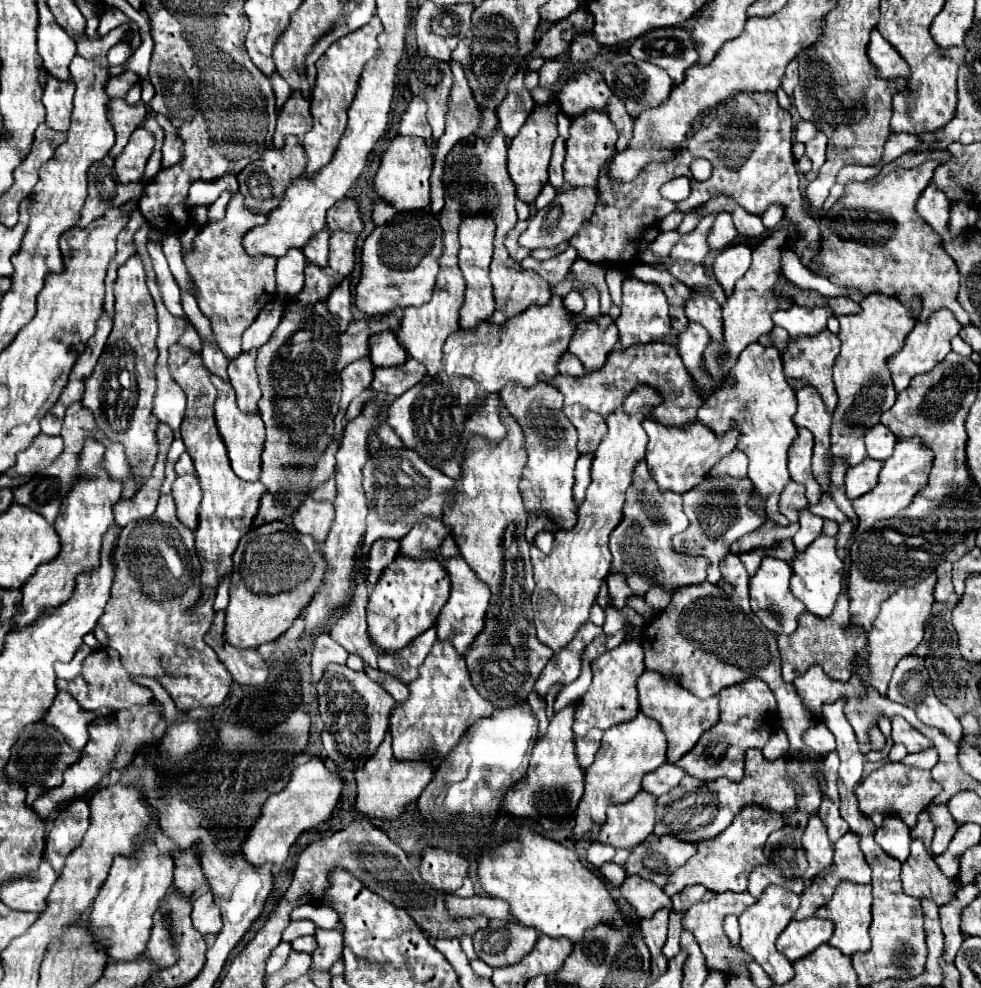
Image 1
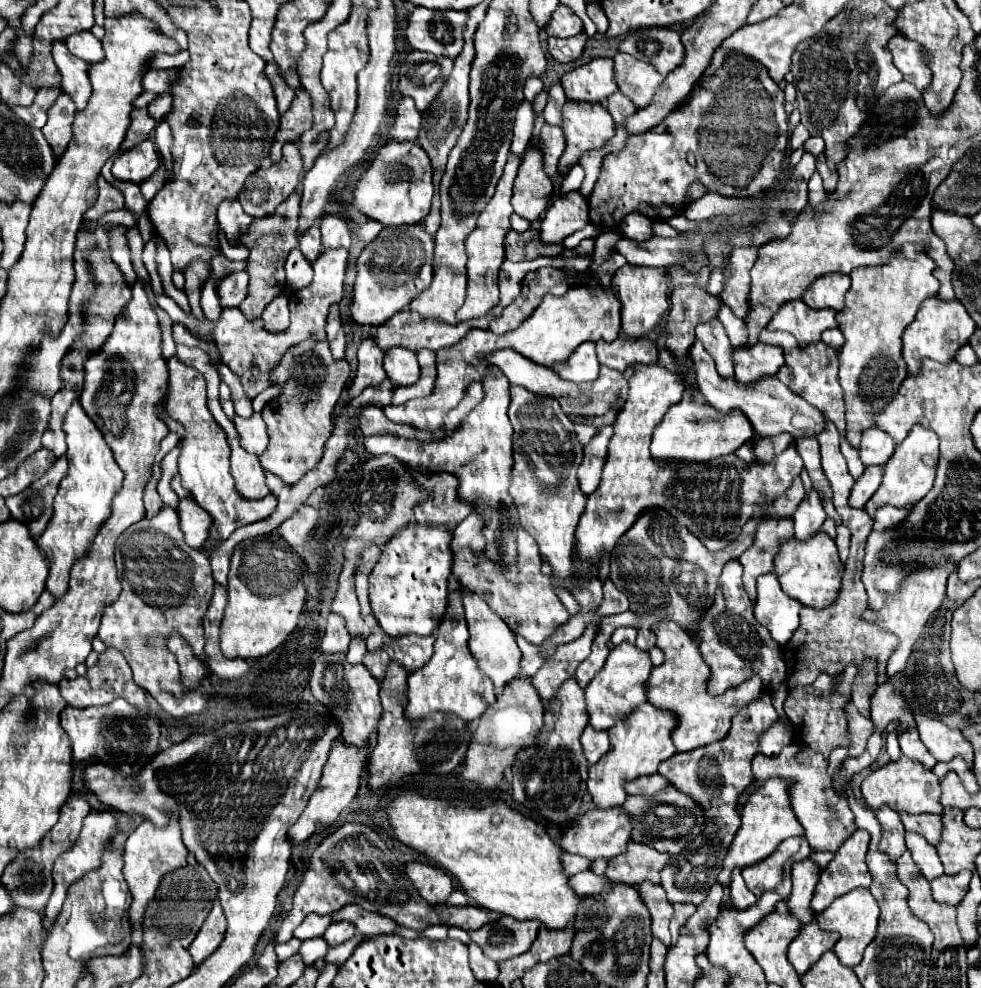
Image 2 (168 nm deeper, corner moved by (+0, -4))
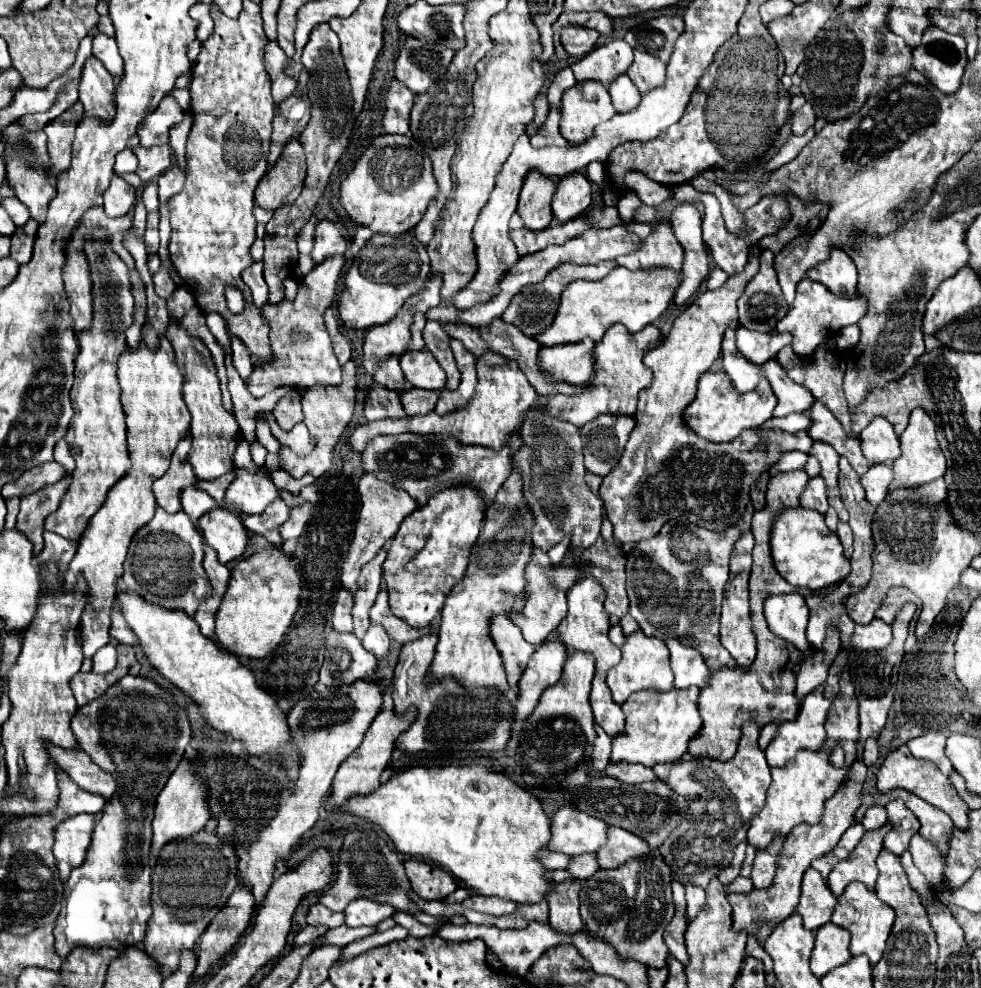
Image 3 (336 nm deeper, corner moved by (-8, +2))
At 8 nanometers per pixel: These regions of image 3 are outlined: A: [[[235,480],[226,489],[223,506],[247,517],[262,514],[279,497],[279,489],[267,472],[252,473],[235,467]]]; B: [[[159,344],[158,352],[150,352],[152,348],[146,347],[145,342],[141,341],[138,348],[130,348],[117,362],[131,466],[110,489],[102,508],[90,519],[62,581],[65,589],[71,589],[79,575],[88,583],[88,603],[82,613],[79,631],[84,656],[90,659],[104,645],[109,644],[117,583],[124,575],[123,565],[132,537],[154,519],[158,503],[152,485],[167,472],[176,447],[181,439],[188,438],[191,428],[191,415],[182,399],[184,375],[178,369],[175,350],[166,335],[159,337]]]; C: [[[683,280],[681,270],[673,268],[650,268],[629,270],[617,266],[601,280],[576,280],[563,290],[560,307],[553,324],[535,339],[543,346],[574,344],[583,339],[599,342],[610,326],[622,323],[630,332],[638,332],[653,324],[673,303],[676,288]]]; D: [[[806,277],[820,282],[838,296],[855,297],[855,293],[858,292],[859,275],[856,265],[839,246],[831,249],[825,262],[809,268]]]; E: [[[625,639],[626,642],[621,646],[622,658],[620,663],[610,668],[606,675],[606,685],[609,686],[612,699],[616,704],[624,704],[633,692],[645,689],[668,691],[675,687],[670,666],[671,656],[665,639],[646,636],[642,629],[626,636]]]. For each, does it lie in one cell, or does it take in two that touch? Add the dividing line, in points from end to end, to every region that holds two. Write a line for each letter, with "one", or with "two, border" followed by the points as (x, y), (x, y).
A: one
B: one
C: one
D: one
E: one

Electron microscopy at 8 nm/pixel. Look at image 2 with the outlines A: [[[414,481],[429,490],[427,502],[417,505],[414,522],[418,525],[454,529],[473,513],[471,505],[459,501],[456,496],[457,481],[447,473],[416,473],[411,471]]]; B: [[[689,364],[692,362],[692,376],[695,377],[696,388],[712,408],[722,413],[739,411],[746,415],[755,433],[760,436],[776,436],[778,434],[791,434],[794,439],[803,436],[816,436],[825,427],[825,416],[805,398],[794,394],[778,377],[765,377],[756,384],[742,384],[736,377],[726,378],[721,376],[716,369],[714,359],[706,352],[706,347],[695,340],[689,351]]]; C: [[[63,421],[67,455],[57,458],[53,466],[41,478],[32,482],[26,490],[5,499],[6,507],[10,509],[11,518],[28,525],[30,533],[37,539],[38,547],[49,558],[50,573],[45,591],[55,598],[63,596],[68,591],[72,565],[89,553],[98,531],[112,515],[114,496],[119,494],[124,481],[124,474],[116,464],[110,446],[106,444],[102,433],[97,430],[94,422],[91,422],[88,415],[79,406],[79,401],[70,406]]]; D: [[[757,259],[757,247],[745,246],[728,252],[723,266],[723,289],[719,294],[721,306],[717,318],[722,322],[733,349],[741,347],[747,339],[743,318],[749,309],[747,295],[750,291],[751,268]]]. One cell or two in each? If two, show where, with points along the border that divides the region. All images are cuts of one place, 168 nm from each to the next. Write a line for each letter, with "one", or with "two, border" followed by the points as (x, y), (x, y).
A: one
B: one
C: two, border (67, 455), (66, 474), (59, 482), (53, 498), (51, 517), (37, 539)
D: two, border (721, 303), (723, 302), (735, 315), (742, 319)

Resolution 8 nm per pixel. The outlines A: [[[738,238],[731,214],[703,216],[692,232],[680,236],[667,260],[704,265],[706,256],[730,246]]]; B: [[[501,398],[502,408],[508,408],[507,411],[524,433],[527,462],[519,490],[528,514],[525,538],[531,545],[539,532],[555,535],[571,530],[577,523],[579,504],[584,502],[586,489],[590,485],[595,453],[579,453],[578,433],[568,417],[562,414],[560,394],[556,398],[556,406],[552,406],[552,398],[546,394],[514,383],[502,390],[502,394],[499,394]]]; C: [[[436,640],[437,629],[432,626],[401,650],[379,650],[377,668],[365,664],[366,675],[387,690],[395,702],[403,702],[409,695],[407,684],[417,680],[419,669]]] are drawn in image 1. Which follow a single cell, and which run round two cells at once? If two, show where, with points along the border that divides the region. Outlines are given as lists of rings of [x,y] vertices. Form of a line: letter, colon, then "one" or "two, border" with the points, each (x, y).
A: two, border (716, 215), (706, 234), (706, 242), (712, 252)
B: two, border (581, 454), (574, 464), (574, 483), (572, 486), (573, 497), (578, 504)
C: two, border (377, 668), (391, 673), (406, 685)

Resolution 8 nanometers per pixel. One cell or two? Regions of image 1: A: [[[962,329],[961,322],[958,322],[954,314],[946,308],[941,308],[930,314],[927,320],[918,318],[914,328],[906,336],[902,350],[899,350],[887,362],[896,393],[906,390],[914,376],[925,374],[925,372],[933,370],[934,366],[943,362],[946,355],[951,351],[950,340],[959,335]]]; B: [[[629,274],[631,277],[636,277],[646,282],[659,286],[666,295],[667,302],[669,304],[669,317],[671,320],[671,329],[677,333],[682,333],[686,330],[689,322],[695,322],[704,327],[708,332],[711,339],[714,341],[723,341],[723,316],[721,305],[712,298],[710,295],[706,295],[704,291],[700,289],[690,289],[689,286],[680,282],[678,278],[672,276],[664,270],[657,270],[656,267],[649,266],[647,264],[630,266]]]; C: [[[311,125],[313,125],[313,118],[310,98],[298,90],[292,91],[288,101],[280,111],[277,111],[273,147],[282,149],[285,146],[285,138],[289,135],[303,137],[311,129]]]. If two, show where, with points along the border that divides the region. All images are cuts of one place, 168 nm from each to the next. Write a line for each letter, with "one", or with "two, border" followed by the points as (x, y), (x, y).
A: one
B: two, border (692, 290), (684, 304), (684, 313), (689, 321)
C: one

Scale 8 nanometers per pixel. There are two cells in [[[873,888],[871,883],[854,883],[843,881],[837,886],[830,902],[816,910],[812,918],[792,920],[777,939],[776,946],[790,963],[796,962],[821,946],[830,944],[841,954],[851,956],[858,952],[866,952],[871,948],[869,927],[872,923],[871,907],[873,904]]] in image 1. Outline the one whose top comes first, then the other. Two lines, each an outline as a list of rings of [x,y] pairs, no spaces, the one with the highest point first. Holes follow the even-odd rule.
[[[843,881],[837,886],[830,902],[815,912],[815,916],[834,922],[834,932],[827,944],[838,949],[841,954],[851,956],[866,952],[871,948],[869,927],[872,923],[871,907],[873,904],[871,883],[854,883]]]
[[[815,915],[806,920],[792,920],[777,939],[777,949],[790,963],[796,962],[829,942],[834,927],[834,922]]]

